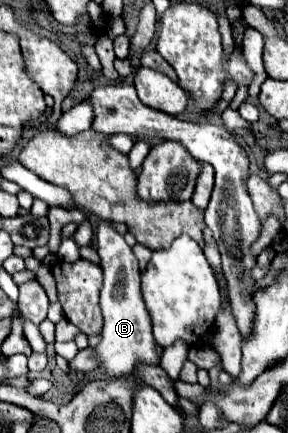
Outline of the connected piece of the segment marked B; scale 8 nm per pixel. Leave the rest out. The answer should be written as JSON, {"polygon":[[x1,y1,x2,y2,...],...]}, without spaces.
{"polygon":[[100,221,96,227,96,251,100,255,100,267,104,271,104,287,100,291,100,307,104,313,104,329,100,333,102,341,96,347,100,369,110,377,130,375,136,363,158,363,154,351,154,335,150,315,146,311,142,291,140,291,140,271,138,259,134,257,130,245,124,241,112,221]]}

